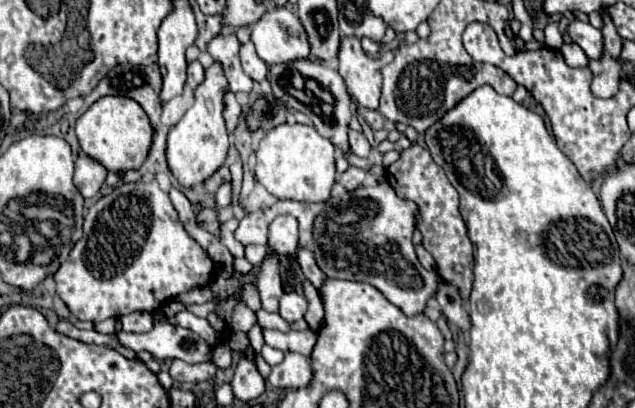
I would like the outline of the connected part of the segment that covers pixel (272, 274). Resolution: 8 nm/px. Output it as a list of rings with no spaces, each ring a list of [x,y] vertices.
[[[269,252],[267,260],[261,264],[257,288],[259,288],[259,294],[261,294],[263,310],[277,312],[279,298],[283,296],[283,280],[279,276],[279,260],[277,260],[275,252]]]

